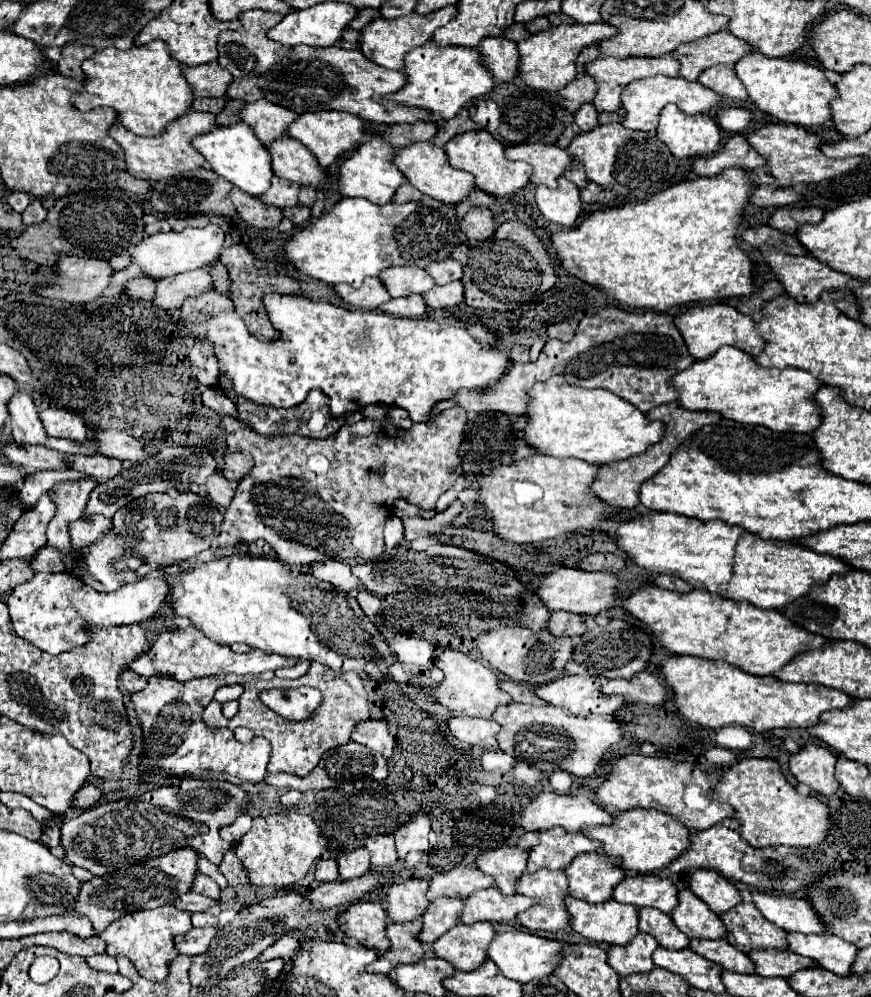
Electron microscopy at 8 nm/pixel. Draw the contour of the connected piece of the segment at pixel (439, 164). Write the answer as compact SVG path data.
M420 141L420 143L414 143L414 145L408 145L408 147L402 147L398 149L396 153L396 159L394 159L396 167L406 175L408 183L412 183L418 191L422 191L424 195L430 195L434 199L440 199L444 203L450 203L450 205L458 205L462 203L470 193L476 191L476 183L472 179L472 175L452 167L448 163L448 157L444 155L444 149L434 145L432 141Z

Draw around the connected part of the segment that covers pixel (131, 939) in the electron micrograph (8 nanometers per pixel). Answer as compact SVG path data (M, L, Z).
M164 905L164 907L150 909L150 911L136 911L110 923L100 933L100 937L108 943L108 949L106 949L108 955L112 957L124 955L136 965L136 969L146 979L164 981L168 977L168 965L172 963L172 959L178 957L178 951L174 947L174 937L180 933L188 933L192 929L190 917L192 913L180 911L174 905Z

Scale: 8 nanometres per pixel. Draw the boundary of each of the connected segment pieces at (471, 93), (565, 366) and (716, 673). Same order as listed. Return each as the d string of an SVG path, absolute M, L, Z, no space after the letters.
M428 41L406 55L404 71L408 75L408 83L390 99L402 105L430 109L432 123L452 119L470 99L484 97L494 89L492 71L482 65L482 55L478 47L440 47Z
M606 305L602 307L598 313L584 317L578 323L576 335L572 341L564 343L560 339L548 339L544 349L540 351L540 357L536 363L514 363L506 375L502 375L494 385L486 387L486 389L472 389L472 391L458 391L456 397L452 397L462 409L466 411L498 411L498 413L506 413L508 417L514 419L522 419L524 425L528 423L526 411L528 411L528 393L534 383L544 383L548 381L548 377L552 375L562 375L570 385L578 385L578 387L586 387L586 389L606 389L612 391L614 395L630 401L632 405L636 405L640 411L648 413L652 407L676 401L680 391L676 393L676 389L672 387L672 377L680 371L684 371L686 367L690 367L692 363L696 363L696 359L692 359L692 355L688 353L688 347L680 335L680 331L674 327L674 317L670 313L658 313L658 311L624 311L616 305Z
M676 655L662 663L662 673L676 693L676 705L680 713L690 721L710 729L742 725L762 733L778 728L809 728L818 723L824 711L844 709L854 703L850 695L818 683L784 683L776 677L752 675L736 669L736 665L724 661L708 661L702 657Z

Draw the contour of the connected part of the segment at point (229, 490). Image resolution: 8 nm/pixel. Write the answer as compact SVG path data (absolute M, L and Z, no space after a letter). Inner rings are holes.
M220 473L212 475L212 477L208 479L208 483L206 483L206 491L208 491L208 495L212 497L212 501L214 501L216 505L222 505L222 507L228 507L228 505L230 505L236 487L238 487L236 481L224 479L224 475L220 475Z

